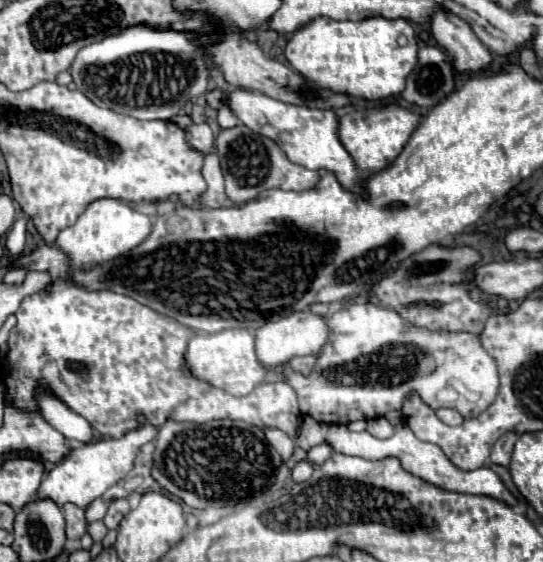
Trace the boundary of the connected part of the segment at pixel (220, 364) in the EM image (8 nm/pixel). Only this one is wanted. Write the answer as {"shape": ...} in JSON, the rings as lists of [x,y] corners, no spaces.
{"shape":[[[231,328],[217,334],[195,334],[185,352],[185,366],[197,380],[205,380],[213,388],[221,388],[231,396],[247,396],[253,388],[263,384],[265,368],[257,362],[253,350],[253,332]]]}

